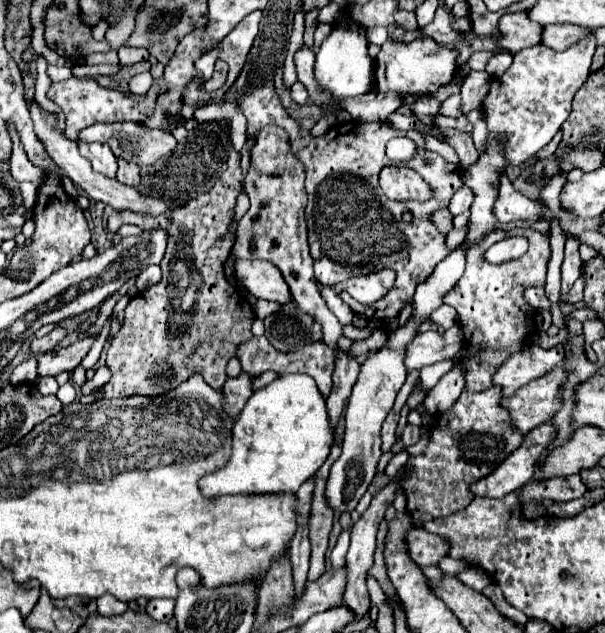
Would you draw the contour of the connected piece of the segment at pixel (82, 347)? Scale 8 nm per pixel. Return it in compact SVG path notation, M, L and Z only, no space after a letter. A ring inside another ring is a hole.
M92 334L92 336L86 336L66 348L56 348L52 352L42 354L38 358L40 376L56 376L64 370L72 372L80 364L80 360L84 358L84 354L88 354L88 350L96 342L96 338L98 338L98 334Z

